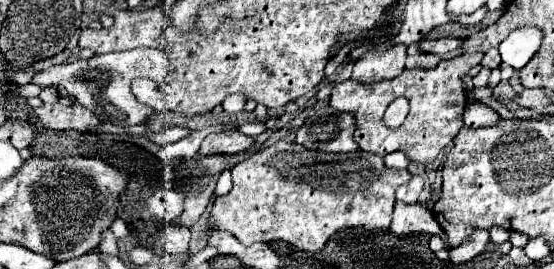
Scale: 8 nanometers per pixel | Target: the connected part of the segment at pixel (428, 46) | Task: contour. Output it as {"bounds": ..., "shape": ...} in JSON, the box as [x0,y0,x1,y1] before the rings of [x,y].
{"bounds":[419,38,463,54],"shape":[[[441,38],[441,40],[421,40],[419,42],[419,50],[421,52],[427,52],[427,54],[447,54],[447,52],[453,52],[461,46],[463,40],[459,38]]]}

